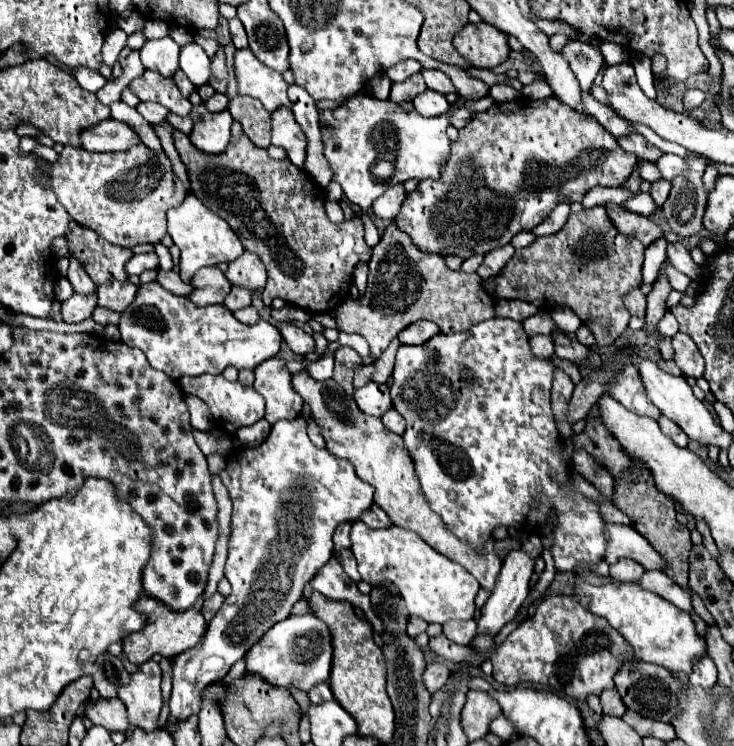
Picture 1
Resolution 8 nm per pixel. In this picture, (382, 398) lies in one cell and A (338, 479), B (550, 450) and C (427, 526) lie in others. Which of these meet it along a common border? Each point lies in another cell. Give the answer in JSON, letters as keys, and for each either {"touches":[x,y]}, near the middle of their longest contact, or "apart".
{"A":"apart","B":{"touches":[390,397]},"C":{"touches":[361,409]}}

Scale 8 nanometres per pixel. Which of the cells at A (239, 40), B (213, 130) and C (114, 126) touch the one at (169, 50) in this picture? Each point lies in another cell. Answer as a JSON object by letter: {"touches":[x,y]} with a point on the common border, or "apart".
{"A":"apart","B":"apart","C":"apart"}

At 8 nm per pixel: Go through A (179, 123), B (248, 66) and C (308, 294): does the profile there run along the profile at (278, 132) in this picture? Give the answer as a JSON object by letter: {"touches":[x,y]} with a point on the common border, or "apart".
{"A":"apart","B":{"touches":[281,107]},"C":{"touches":[293,164]}}

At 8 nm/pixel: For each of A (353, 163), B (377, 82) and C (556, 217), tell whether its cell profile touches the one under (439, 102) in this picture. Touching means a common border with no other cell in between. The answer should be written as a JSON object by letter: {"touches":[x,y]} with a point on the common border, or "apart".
{"A":{"touches":[432,116]},"B":"apart","C":"apart"}

